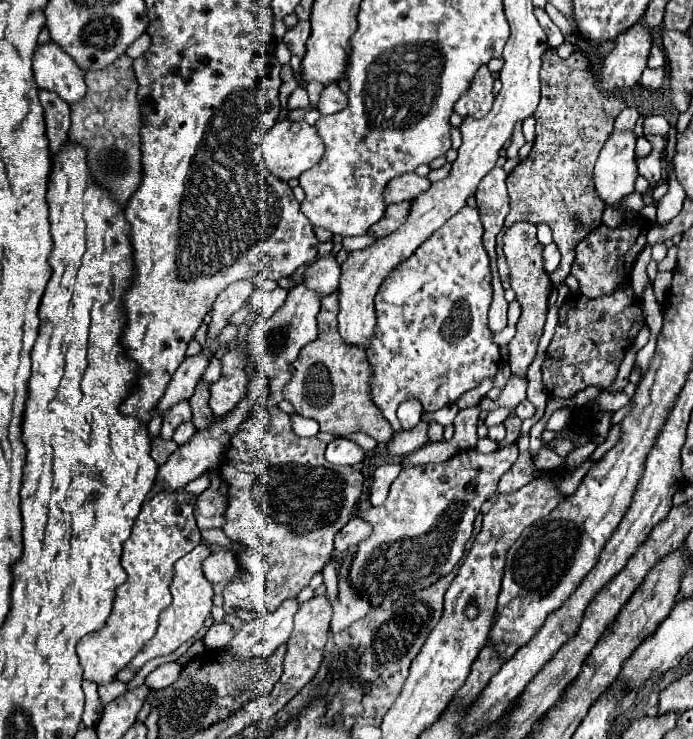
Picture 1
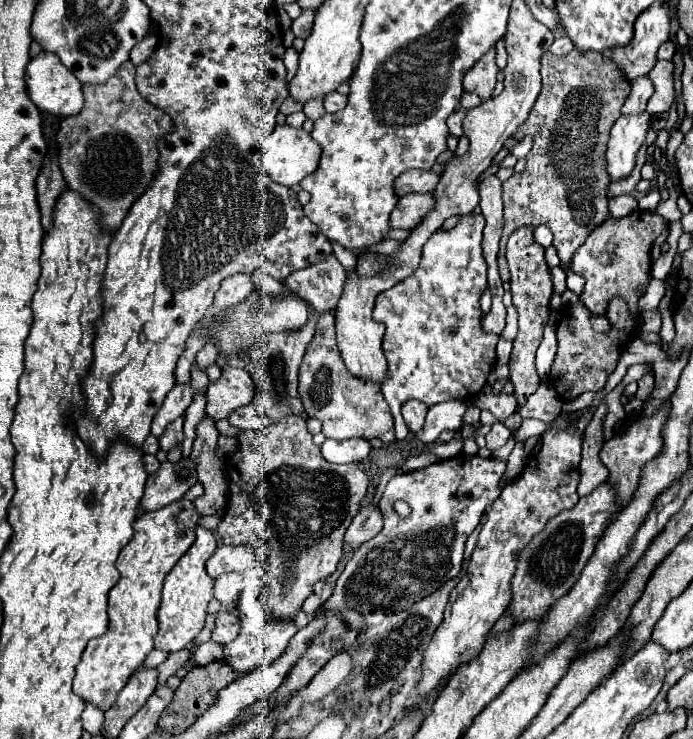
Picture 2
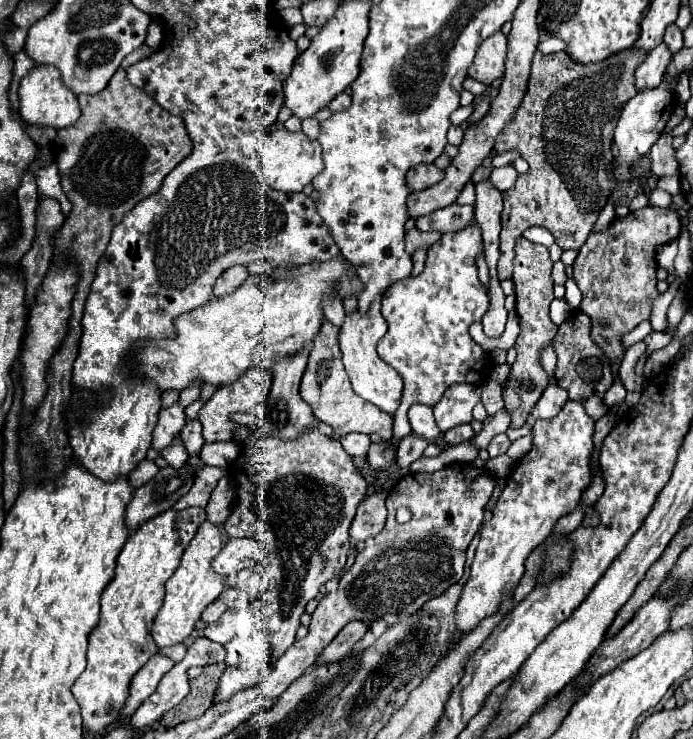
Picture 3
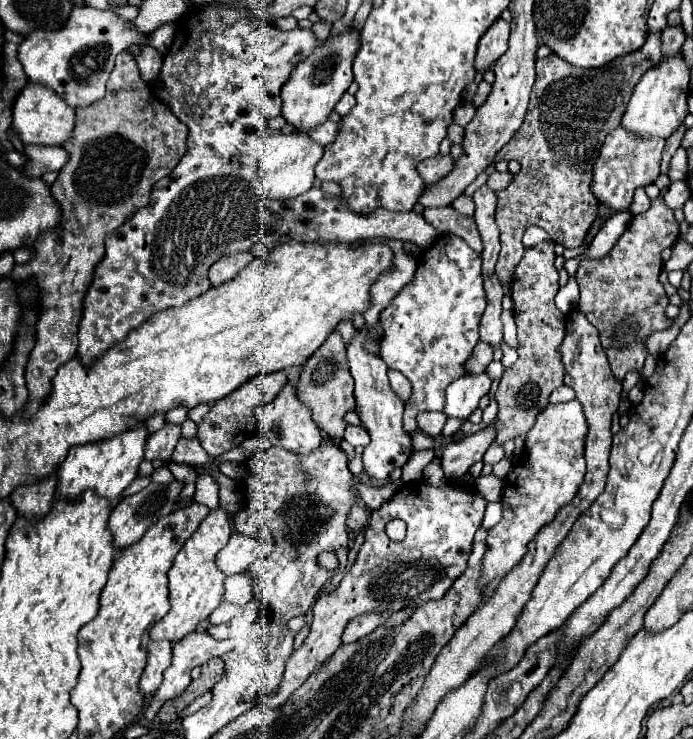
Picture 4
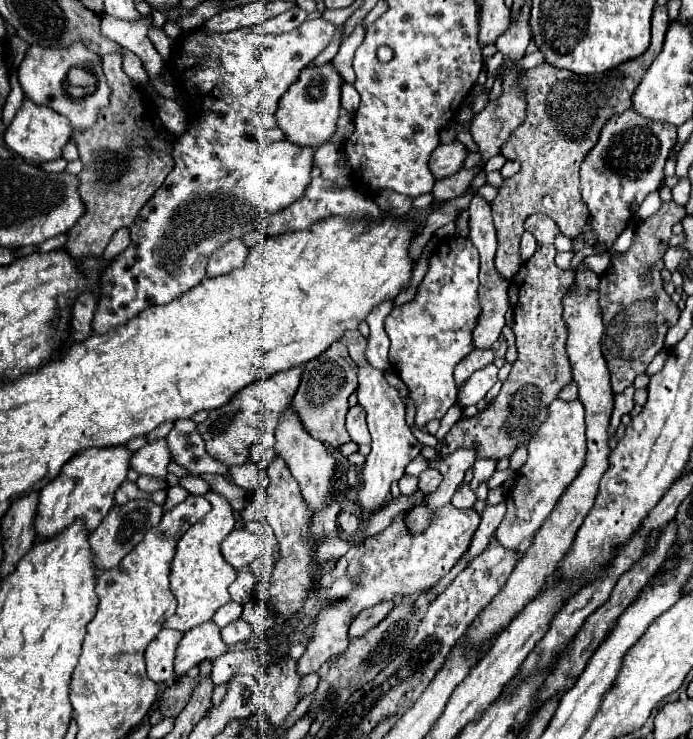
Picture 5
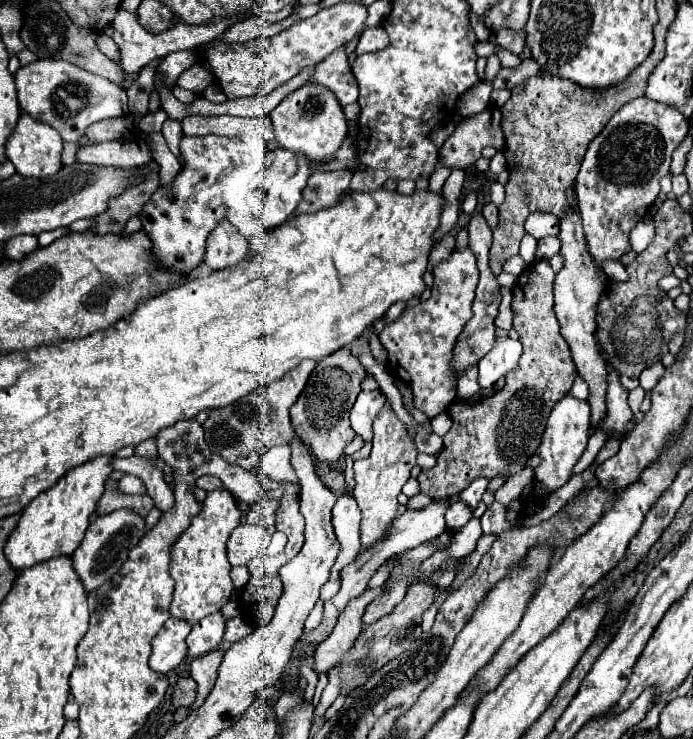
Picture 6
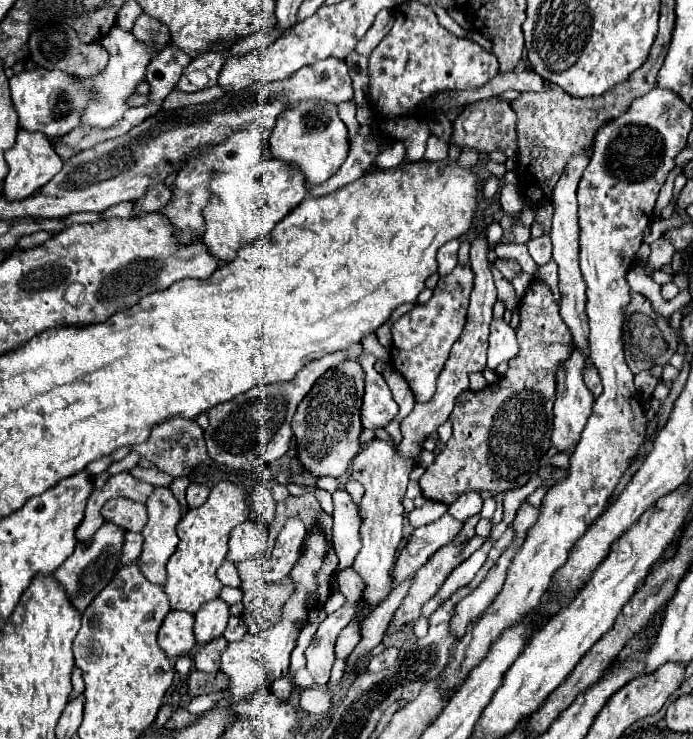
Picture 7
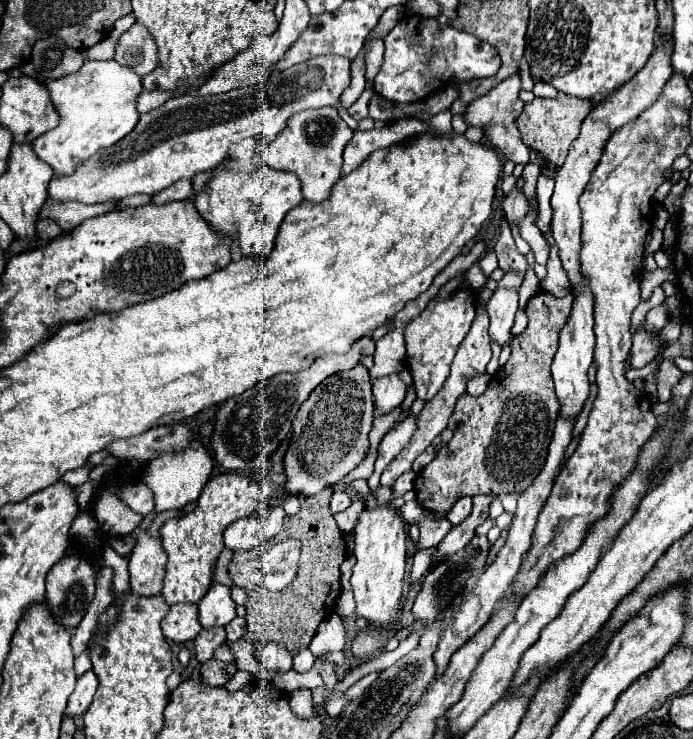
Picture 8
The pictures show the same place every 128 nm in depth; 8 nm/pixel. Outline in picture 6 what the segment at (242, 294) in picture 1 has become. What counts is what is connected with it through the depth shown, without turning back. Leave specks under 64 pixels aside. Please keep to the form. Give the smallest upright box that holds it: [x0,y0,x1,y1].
[204,220,248,270]

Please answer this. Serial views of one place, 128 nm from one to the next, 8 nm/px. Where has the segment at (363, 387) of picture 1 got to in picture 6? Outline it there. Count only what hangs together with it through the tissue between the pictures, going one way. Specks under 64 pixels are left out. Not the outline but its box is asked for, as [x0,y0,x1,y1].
[290,346,366,464]

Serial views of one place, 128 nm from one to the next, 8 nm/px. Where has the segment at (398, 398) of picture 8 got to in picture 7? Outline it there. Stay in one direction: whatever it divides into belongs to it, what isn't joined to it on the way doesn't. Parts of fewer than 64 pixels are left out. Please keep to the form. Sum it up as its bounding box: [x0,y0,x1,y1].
[358,354,398,428]

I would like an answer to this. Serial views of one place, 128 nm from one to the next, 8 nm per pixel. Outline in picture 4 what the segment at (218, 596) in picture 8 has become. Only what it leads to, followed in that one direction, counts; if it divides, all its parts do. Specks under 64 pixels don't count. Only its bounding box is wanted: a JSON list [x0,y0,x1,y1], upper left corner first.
[146,632,234,720]

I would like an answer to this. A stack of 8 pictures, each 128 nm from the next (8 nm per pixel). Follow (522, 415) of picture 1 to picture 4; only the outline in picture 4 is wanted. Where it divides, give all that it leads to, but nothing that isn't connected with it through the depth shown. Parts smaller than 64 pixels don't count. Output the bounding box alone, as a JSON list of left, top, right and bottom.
[550,386,576,404]

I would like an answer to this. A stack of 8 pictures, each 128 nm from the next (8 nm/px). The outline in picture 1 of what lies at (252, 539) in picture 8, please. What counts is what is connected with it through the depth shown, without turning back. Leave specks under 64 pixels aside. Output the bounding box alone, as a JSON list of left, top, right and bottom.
[202,550,238,584]

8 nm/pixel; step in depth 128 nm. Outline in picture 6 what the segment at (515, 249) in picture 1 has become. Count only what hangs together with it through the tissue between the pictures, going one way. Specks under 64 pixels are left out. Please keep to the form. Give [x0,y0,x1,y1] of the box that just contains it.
[418,212,576,500]

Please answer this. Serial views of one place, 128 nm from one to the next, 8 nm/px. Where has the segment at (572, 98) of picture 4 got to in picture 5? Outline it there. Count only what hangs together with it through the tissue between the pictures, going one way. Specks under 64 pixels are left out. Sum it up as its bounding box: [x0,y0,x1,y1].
[492,6,668,278]

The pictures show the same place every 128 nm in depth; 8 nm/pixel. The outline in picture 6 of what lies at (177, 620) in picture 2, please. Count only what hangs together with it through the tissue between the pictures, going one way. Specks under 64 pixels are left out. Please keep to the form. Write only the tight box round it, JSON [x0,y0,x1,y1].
[170,488,242,624]

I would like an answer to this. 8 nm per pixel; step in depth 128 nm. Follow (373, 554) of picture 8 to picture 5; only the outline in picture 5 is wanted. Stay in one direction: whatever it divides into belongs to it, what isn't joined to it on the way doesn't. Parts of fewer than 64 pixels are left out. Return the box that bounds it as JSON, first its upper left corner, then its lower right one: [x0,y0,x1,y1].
[358,366,422,514]

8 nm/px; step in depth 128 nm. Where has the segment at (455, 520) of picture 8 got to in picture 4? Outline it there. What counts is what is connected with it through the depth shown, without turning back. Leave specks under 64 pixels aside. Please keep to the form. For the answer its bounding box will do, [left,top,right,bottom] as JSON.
[482,444,504,464]

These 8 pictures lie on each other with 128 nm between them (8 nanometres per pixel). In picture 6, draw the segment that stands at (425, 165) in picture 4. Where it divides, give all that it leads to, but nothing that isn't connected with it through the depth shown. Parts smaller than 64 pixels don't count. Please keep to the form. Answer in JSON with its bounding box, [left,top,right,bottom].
[440,104,506,168]

